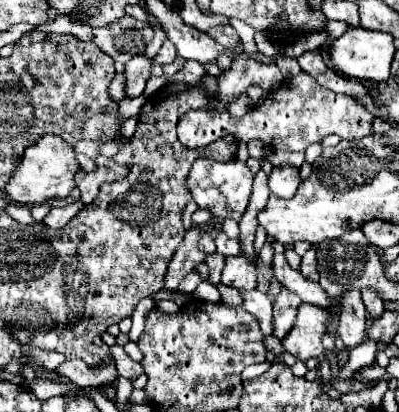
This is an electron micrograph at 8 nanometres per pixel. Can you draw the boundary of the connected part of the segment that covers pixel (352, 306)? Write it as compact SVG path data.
M349 290L341 298L341 314L339 314L339 326L337 332L345 344L347 350L359 346L365 338L367 328L367 316L365 306L361 304L359 290Z

